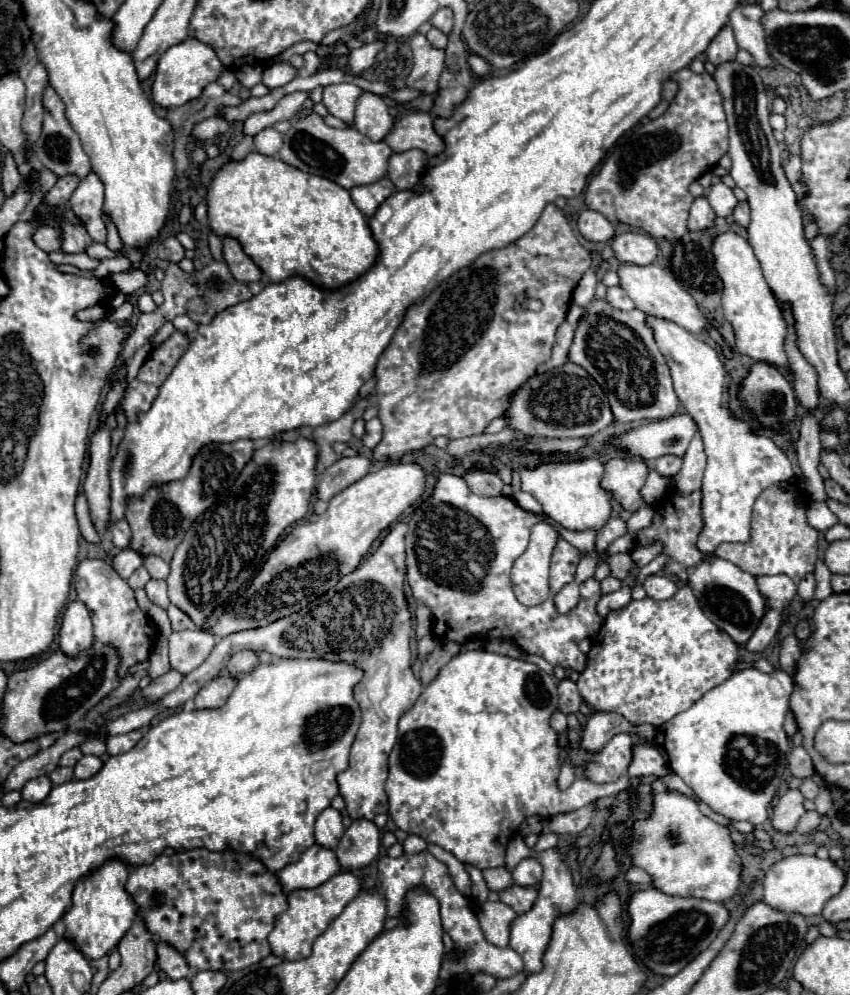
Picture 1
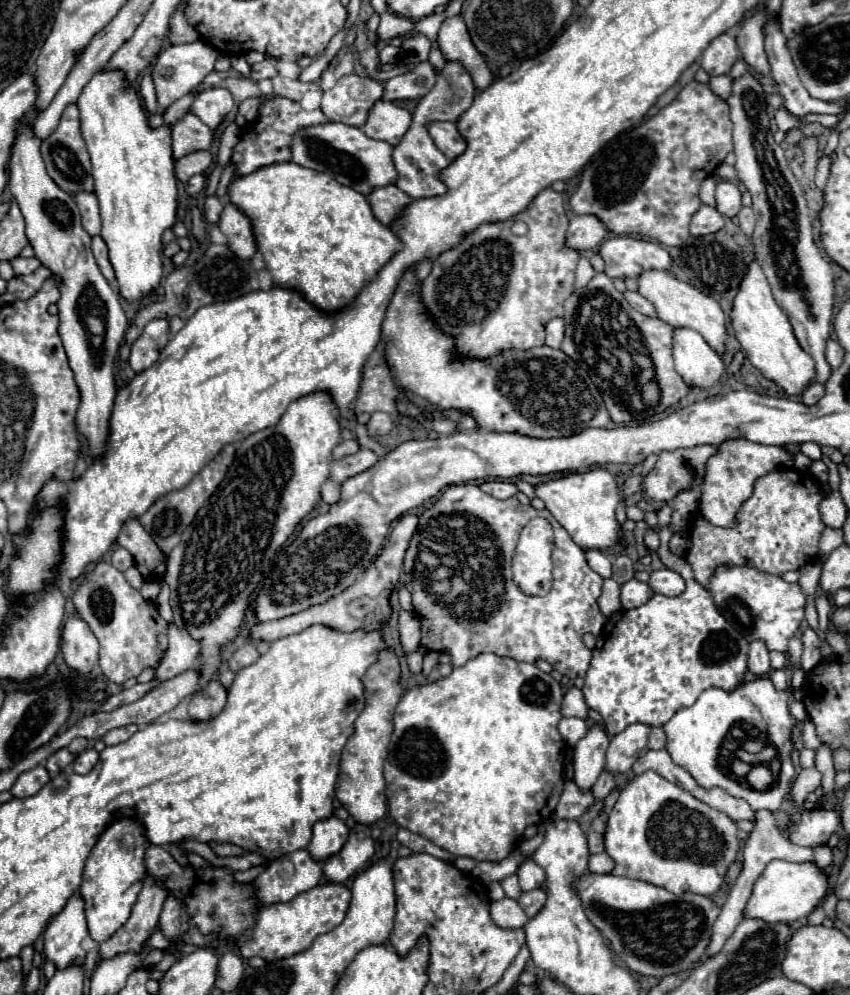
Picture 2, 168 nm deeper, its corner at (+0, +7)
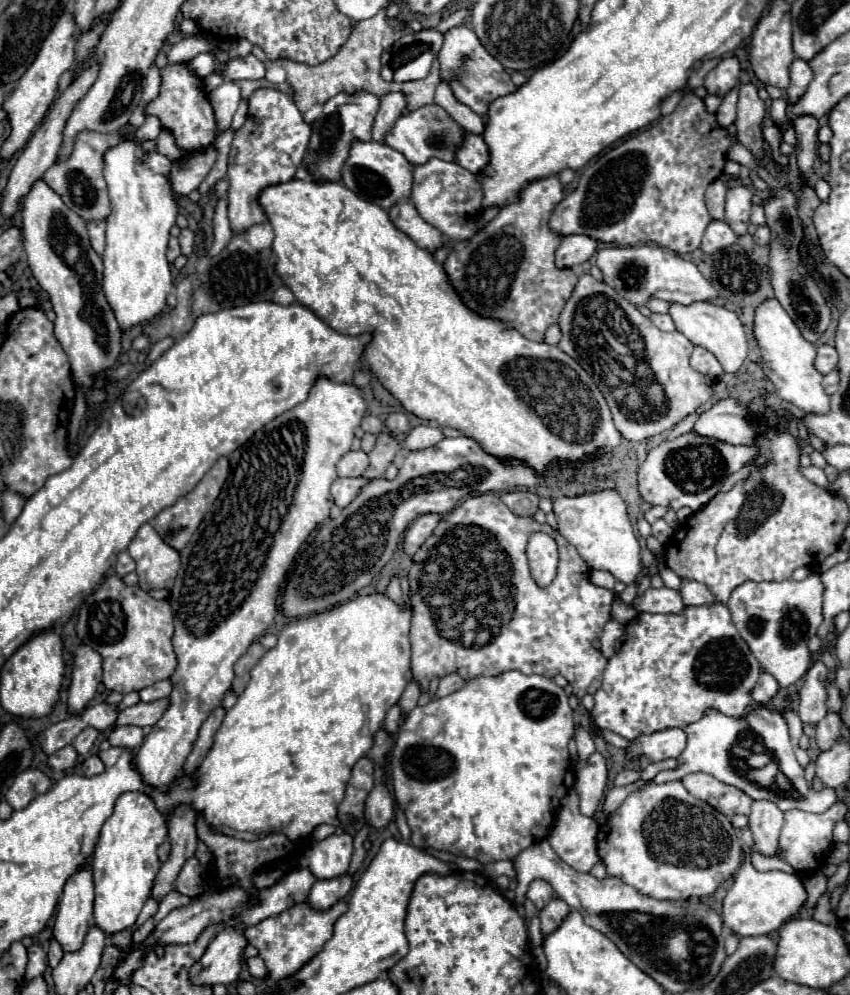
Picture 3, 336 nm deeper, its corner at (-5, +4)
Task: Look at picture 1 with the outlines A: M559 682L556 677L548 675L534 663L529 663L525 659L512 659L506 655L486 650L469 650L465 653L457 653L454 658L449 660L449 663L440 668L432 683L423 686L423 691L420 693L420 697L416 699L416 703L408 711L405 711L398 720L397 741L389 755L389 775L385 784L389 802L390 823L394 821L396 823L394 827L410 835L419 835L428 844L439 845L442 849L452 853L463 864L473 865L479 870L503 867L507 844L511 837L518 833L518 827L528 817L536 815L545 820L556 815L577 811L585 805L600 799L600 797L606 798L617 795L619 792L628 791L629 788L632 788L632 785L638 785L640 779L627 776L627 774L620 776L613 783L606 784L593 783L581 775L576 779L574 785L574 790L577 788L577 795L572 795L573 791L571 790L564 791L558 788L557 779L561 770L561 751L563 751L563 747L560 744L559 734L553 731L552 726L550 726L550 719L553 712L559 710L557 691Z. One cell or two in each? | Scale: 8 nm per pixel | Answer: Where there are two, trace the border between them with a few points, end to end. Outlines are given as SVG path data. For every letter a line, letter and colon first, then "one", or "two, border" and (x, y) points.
A: one

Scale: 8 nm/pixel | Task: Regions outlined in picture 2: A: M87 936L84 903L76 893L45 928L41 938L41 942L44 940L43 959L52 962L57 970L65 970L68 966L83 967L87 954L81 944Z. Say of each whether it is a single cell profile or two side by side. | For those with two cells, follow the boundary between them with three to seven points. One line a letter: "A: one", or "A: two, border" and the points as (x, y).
A: one

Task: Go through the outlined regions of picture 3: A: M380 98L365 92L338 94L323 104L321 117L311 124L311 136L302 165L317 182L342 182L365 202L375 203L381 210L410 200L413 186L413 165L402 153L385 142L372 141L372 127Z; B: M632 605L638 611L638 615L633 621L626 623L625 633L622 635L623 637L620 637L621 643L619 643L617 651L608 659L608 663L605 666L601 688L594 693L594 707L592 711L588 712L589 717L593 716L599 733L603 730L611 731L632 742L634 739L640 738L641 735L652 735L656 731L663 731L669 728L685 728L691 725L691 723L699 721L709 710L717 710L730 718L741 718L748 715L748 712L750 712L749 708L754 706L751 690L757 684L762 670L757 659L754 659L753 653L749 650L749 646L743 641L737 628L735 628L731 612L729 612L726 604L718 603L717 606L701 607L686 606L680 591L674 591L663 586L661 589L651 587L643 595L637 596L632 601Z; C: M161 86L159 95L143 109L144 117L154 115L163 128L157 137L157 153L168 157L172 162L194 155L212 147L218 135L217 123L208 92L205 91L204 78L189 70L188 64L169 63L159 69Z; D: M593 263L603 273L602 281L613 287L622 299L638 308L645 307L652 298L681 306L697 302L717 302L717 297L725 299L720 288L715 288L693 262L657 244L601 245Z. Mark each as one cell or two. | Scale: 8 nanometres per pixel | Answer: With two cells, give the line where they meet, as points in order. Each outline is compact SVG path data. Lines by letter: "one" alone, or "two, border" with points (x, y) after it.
A: two, border (371, 141), (356, 140), (350, 146), (348, 156), (341, 170), (341, 181)
B: two, border (686, 606), (681, 613), (638, 612)
C: two, border (163, 129), (165, 128), (172, 135), (174, 144), (184, 154), (184, 157)
D: one

